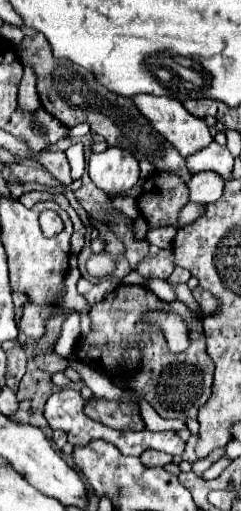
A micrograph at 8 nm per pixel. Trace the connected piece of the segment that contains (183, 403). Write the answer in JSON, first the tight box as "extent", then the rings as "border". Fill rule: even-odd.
{"extent":[76,285,214,421],"border":[[[120,285],[112,293],[108,293],[104,301],[92,305],[90,317],[92,317],[92,333],[82,337],[82,341],[76,347],[76,355],[82,363],[88,363],[90,367],[96,367],[102,371],[106,369],[108,373],[114,373],[114,371],[118,371],[118,367],[122,363],[120,361],[122,351],[126,347],[140,347],[142,365],[140,365],[140,369],[134,369],[132,373],[128,373],[130,389],[134,391],[134,395],[146,397],[146,401],[164,419],[180,419],[180,421],[186,421],[186,417],[196,419],[198,409],[210,397],[214,365],[210,363],[210,357],[206,353],[206,339],[202,333],[202,323],[192,317],[190,309],[186,309],[184,303],[158,301],[158,297],[154,297],[154,293],[150,293],[148,287]],[[148,311],[166,311],[166,313],[180,315],[188,327],[190,347],[182,353],[172,353],[168,349],[162,329],[156,325],[148,325],[144,321],[144,315]],[[126,341],[136,341],[136,343],[126,345]]]}

